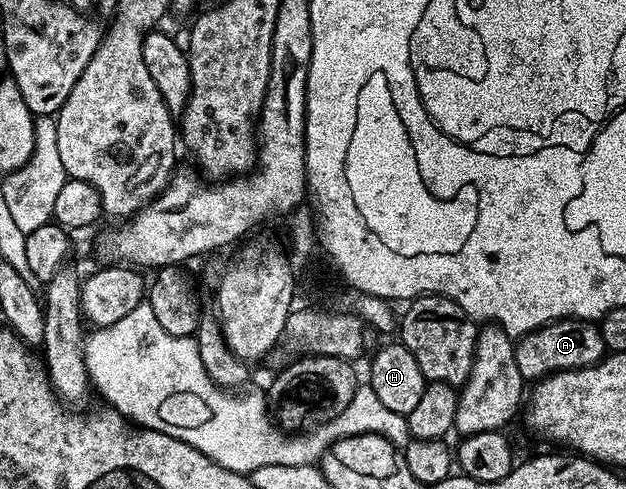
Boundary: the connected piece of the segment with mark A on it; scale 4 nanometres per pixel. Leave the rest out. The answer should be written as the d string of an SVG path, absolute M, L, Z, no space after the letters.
M557 319L545 323L521 336L515 342L516 369L526 381L545 379L557 371L568 369L584 369L588 365L600 362L607 354L604 337L600 333L598 323L589 319Z

